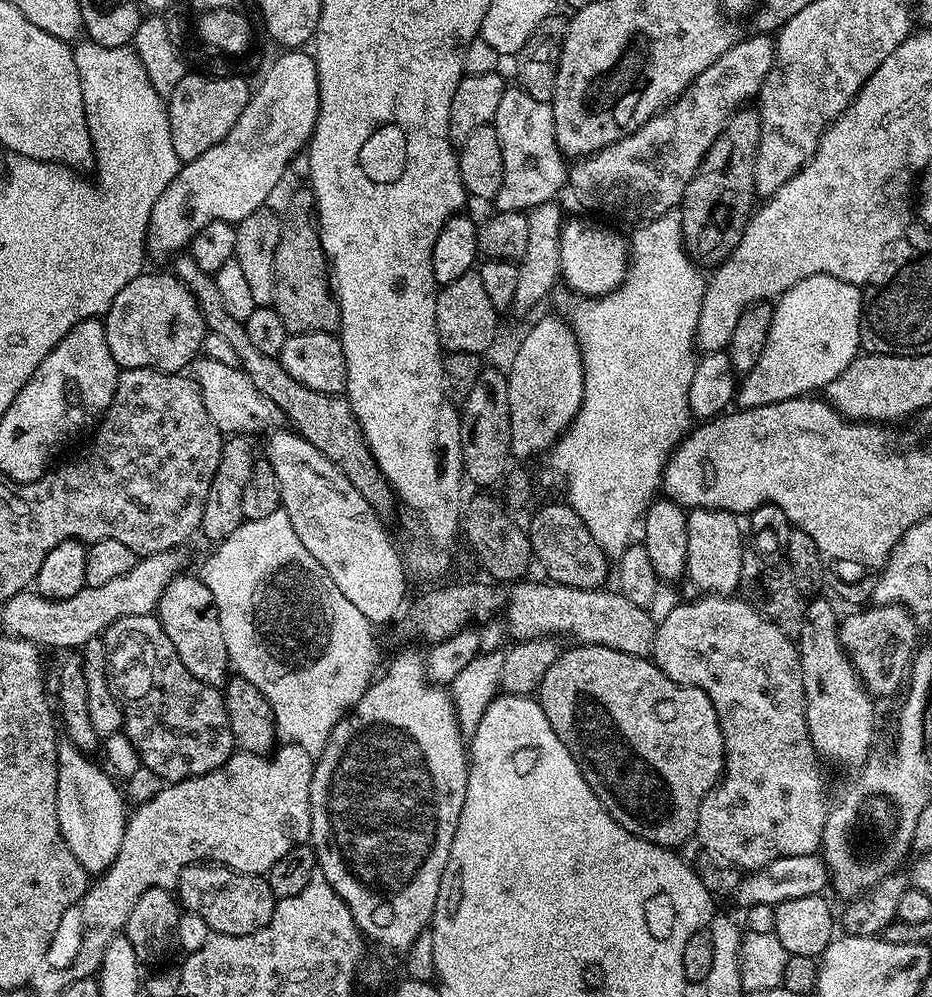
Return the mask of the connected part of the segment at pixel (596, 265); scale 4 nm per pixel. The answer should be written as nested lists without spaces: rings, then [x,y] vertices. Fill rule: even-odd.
[[[572,220],[560,229],[560,275],[584,298],[600,298],[619,288],[630,263],[630,248],[626,240],[615,236],[608,228],[595,228]]]

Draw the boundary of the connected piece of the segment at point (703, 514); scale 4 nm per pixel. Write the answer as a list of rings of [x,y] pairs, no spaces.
[[[701,508],[701,509],[689,511],[687,513],[687,517],[688,517],[688,529],[686,530],[686,576],[687,576],[687,579],[691,581],[691,583],[695,584],[697,589],[699,589],[701,593],[711,594],[714,596],[731,597],[733,593],[735,593],[732,591],[734,591],[735,588],[738,587],[740,584],[740,575],[742,575],[744,572],[744,540],[746,544],[746,536],[745,536],[745,533],[744,533],[744,536],[742,533],[740,533],[740,524],[738,521],[736,521],[739,519],[737,519],[737,517],[733,515],[733,513],[722,512],[719,510],[711,510],[708,508]]]

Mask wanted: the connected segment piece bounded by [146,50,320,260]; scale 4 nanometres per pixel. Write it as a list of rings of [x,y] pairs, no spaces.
[[[288,50],[280,56],[268,68],[268,73],[264,76],[264,81],[260,85],[255,85],[254,91],[248,97],[248,105],[242,110],[242,114],[238,118],[238,122],[228,131],[224,140],[206,150],[206,154],[202,154],[196,160],[187,161],[177,171],[176,177],[170,182],[170,186],[166,186],[166,190],[158,198],[158,202],[154,202],[154,210],[150,214],[150,222],[148,223],[148,233],[146,235],[146,252],[149,257],[152,256],[156,260],[164,260],[175,257],[177,254],[183,253],[185,249],[191,245],[193,238],[206,227],[210,222],[215,220],[224,220],[227,224],[237,225],[240,221],[245,220],[250,214],[254,214],[259,208],[265,207],[269,203],[268,195],[275,190],[280,184],[280,179],[284,176],[284,171],[288,168],[288,163],[296,156],[296,151],[303,149],[308,141],[312,138],[312,131],[316,128],[316,119],[320,113],[320,83],[318,82],[318,74],[316,73],[316,61],[311,55],[307,56],[307,51],[304,50]]]

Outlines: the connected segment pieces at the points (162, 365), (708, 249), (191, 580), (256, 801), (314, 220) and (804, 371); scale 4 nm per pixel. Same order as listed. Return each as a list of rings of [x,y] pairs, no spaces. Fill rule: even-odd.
[[[148,275],[135,276],[126,286],[122,286],[122,290],[118,290],[118,294],[112,299],[112,305],[102,320],[106,342],[110,346],[110,354],[117,369],[157,368],[159,372],[176,374],[187,369],[201,355],[206,335],[204,316],[195,296],[175,276]]]
[[[744,106],[734,113],[727,126],[718,134],[718,138],[705,154],[704,161],[698,166],[694,178],[686,186],[684,198],[680,201],[678,209],[681,212],[681,234],[683,247],[687,257],[697,266],[712,264],[719,266],[728,259],[730,253],[736,249],[744,233],[744,227],[754,211],[754,170],[756,169],[756,155],[760,145],[760,114],[755,107]]]
[[[181,574],[168,583],[158,605],[158,619],[168,631],[170,642],[174,642],[174,650],[178,650],[178,658],[182,658],[182,666],[186,666],[188,673],[207,686],[220,686],[230,676],[222,622],[214,594],[210,594],[203,580],[192,576]]]
[[[285,743],[280,747],[271,754],[237,751],[213,772],[164,786],[157,796],[150,797],[133,816],[131,813],[127,817],[118,858],[103,875],[91,881],[78,905],[85,928],[80,953],[70,964],[73,980],[87,980],[101,971],[104,952],[117,939],[116,931],[127,925],[134,902],[147,888],[175,889],[180,871],[188,865],[213,861],[216,836],[220,840],[236,840],[232,816],[240,816],[240,824],[248,816],[248,832],[256,828],[252,816],[294,816],[294,806],[284,798],[286,794],[301,794],[298,786],[306,781],[306,768],[304,772],[300,760],[308,760],[310,754],[297,744]],[[176,820],[180,820],[177,828]]]
[[[311,190],[296,192],[293,194],[292,200],[296,205],[288,213],[283,213],[280,222],[278,250],[274,250],[274,298],[271,307],[276,309],[278,318],[282,318],[284,328],[291,335],[297,336],[307,332],[339,333],[340,303],[336,301],[334,284],[330,279],[328,257],[324,255],[324,249],[320,246],[318,216],[313,208],[316,203],[316,193]]]
[[[811,276],[798,282],[775,301],[772,309],[772,324],[768,327],[768,342],[758,362],[747,372],[742,388],[734,400],[741,409],[762,408],[767,404],[781,404],[784,400],[807,397],[816,387],[827,387],[840,376],[856,359],[862,332],[861,289],[855,284],[832,276]]]

